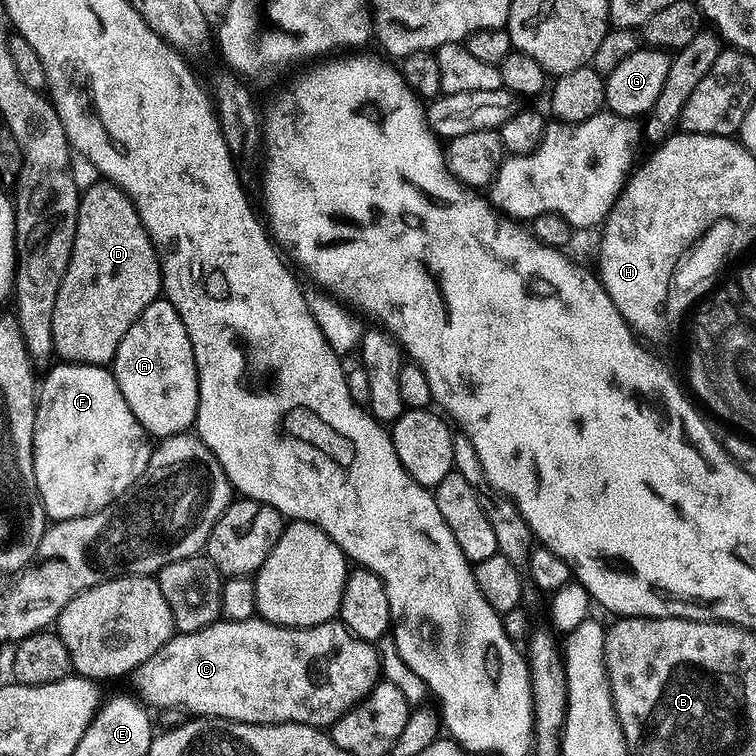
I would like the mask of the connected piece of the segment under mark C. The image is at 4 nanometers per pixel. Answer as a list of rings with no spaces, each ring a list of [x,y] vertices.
[[[253,618],[250,620],[226,620],[219,619],[215,624],[206,626],[202,630],[197,632],[182,632],[173,635],[172,639],[160,649],[159,652],[153,654],[152,659],[147,660],[144,664],[140,665],[134,673],[134,679],[136,679],[136,684],[140,687],[140,693],[138,693],[139,699],[143,701],[145,705],[151,706],[153,709],[159,710],[162,708],[169,708],[170,706],[182,706],[183,708],[189,708],[197,717],[200,718],[215,718],[217,720],[237,720],[243,724],[308,724],[311,728],[318,728],[321,730],[327,729],[333,724],[338,718],[342,718],[342,714],[346,714],[353,706],[359,702],[359,700],[364,699],[367,696],[368,691],[373,688],[374,685],[381,679],[381,667],[380,667],[380,656],[377,649],[373,647],[369,641],[358,639],[353,632],[347,628],[345,624],[337,622],[335,619],[327,620],[325,624],[319,624],[313,628],[284,628],[281,624],[272,624],[270,621],[263,618]]]

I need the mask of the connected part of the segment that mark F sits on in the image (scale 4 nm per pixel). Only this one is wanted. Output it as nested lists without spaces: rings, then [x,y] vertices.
[[[56,362],[39,385],[36,410],[32,461],[36,489],[40,492],[40,502],[49,521],[73,520],[102,511],[121,499],[142,470],[146,470],[153,450],[150,437],[138,418],[134,418],[134,410],[126,406],[126,398],[122,398],[122,390],[118,390],[116,377],[107,367]]]

